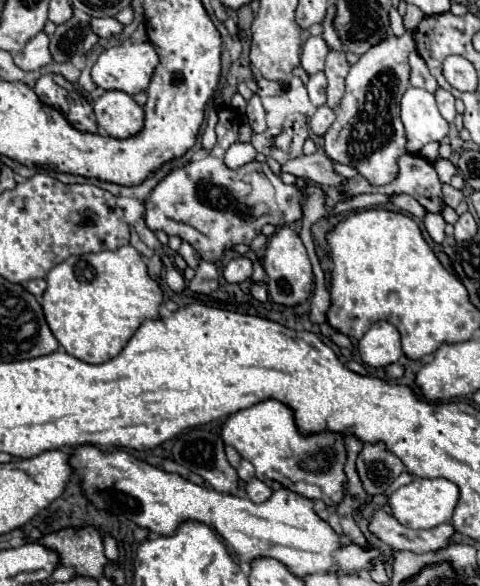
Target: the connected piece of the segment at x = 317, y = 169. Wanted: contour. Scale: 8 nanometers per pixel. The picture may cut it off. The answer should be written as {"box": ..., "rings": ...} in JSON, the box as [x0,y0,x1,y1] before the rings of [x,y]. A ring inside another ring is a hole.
{"box":[282,150,346,188],"rings":[[[316,150],[310,156],[300,156],[294,158],[290,162],[286,162],[282,166],[282,172],[290,172],[298,178],[304,178],[312,184],[318,184],[322,188],[328,186],[344,186],[346,178],[336,174],[334,170],[334,162],[330,162],[330,158],[326,158],[324,150]]]}

